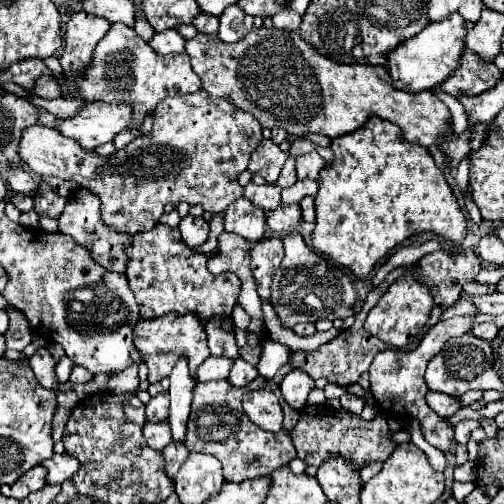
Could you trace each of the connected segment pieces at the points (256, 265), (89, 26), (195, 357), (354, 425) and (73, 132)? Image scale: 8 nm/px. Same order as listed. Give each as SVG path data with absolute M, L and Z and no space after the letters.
M265 238L261 242L255 242L249 254L251 254L251 272L257 282L257 294L261 300L269 302L273 276L283 260L283 244L279 238Z
M81 10L69 18L65 28L65 44L59 62L67 80L73 80L73 76L79 76L89 68L89 64L93 64L93 50L111 24Z
M173 312L173 314L161 316L161 318L153 318L153 320L139 320L137 326L135 326L135 346L145 356L145 364L149 368L149 382L151 384L159 382L165 376L169 376L171 368L181 358L187 358L189 374L193 374L193 378L195 378L197 368L209 356L207 334L205 334L205 330L201 326L199 316L193 314L193 312L187 312L187 314Z
M307 404L299 414L301 414L299 422L295 424L293 432L289 432L289 436L293 440L297 456L307 464L321 466L323 460L327 460L329 456L341 456L347 462L357 464L357 470L359 470L373 462L385 462L389 458L389 452L393 452L395 448L395 444L389 440L391 432L383 416L377 416L375 420L365 422L361 420L361 416L349 414L345 410L335 410L327 404L321 404L321 406Z
M93 102L71 120L57 120L57 130L69 138L75 138L81 148L93 150L105 142L111 142L121 130L129 128L133 120L131 104L105 104Z

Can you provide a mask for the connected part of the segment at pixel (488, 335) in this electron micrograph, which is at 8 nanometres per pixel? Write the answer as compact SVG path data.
M483 322L483 324L473 326L471 332L473 332L475 336L483 338L483 340L493 340L493 338L499 334L499 328L497 328L493 322Z

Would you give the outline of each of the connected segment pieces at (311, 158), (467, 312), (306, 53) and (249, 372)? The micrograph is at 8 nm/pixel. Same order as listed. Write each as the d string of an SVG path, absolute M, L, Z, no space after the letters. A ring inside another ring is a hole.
M317 152L297 156L295 162L297 162L297 178L299 180L305 180L305 178L317 180L319 172L325 168L325 160Z
M457 300L457 304L453 304L451 308L447 308L445 312L443 312L443 316L441 316L441 320L447 320L447 318L453 318L453 316L477 316L479 314L479 310L477 310L477 306L473 304L473 302L469 302L469 300Z
M253 28L245 38L235 44L227 44L219 40L219 36L197 34L193 40L187 40L185 52L191 60L195 74L201 78L201 86L205 92L209 92L211 96L227 94L239 110L253 114L263 128L285 128L289 140L301 138L307 132L321 134L333 140L341 134L353 132L355 128L363 128L371 114L397 124L403 130L407 142L421 144L427 150L441 150L441 136L451 132L451 112L437 98L435 92L425 90L409 94L397 90L389 72L385 72L383 66L337 64L313 50L307 42L301 40L297 32L285 32L277 28Z
M235 358L233 362L233 368L231 368L231 374L229 374L229 382L235 384L235 386L245 386L249 384L251 380L255 380L259 374L257 374L257 368L247 364L243 358Z

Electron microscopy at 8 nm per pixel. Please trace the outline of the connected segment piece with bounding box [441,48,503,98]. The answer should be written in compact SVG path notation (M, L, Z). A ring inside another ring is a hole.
M465 48L459 70L453 76L449 76L445 84L441 84L441 88L455 98L475 96L485 90L491 90L501 80L501 76L503 74L493 62L483 62L477 54Z

